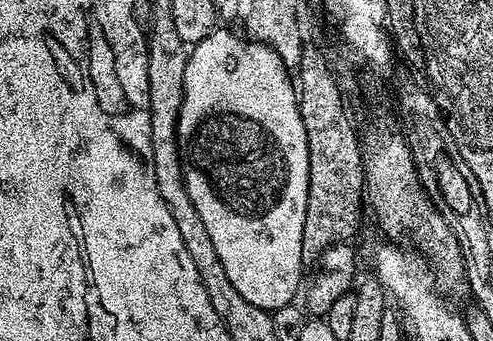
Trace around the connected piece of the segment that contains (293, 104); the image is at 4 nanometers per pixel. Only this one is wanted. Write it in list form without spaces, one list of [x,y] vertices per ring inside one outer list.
[[[217,28],[213,30],[210,36],[206,36],[201,42],[197,42],[191,47],[188,63],[186,64],[186,70],[184,72],[184,95],[182,96],[180,119],[176,121],[176,141],[180,143],[180,156],[184,168],[184,183],[186,184],[186,192],[190,196],[190,204],[194,204],[198,216],[202,218],[202,224],[210,236],[210,244],[214,244],[214,252],[218,252],[218,260],[222,260],[222,268],[226,268],[226,276],[230,276],[230,284],[234,284],[234,288],[238,288],[238,296],[250,300],[250,304],[254,304],[263,310],[273,312],[282,308],[284,305],[292,304],[296,298],[294,297],[295,294],[298,293],[299,295],[302,290],[302,280],[300,282],[300,277],[304,274],[304,261],[306,261],[306,255],[302,248],[302,228],[306,224],[306,200],[308,199],[308,185],[310,184],[310,148],[306,142],[306,128],[302,124],[302,116],[300,115],[298,90],[294,85],[293,75],[292,78],[288,75],[291,74],[289,67],[285,66],[283,60],[278,56],[278,52],[274,52],[270,47],[264,46],[261,42],[245,40],[239,33],[236,34],[231,34],[230,31],[223,30],[223,28]]]

